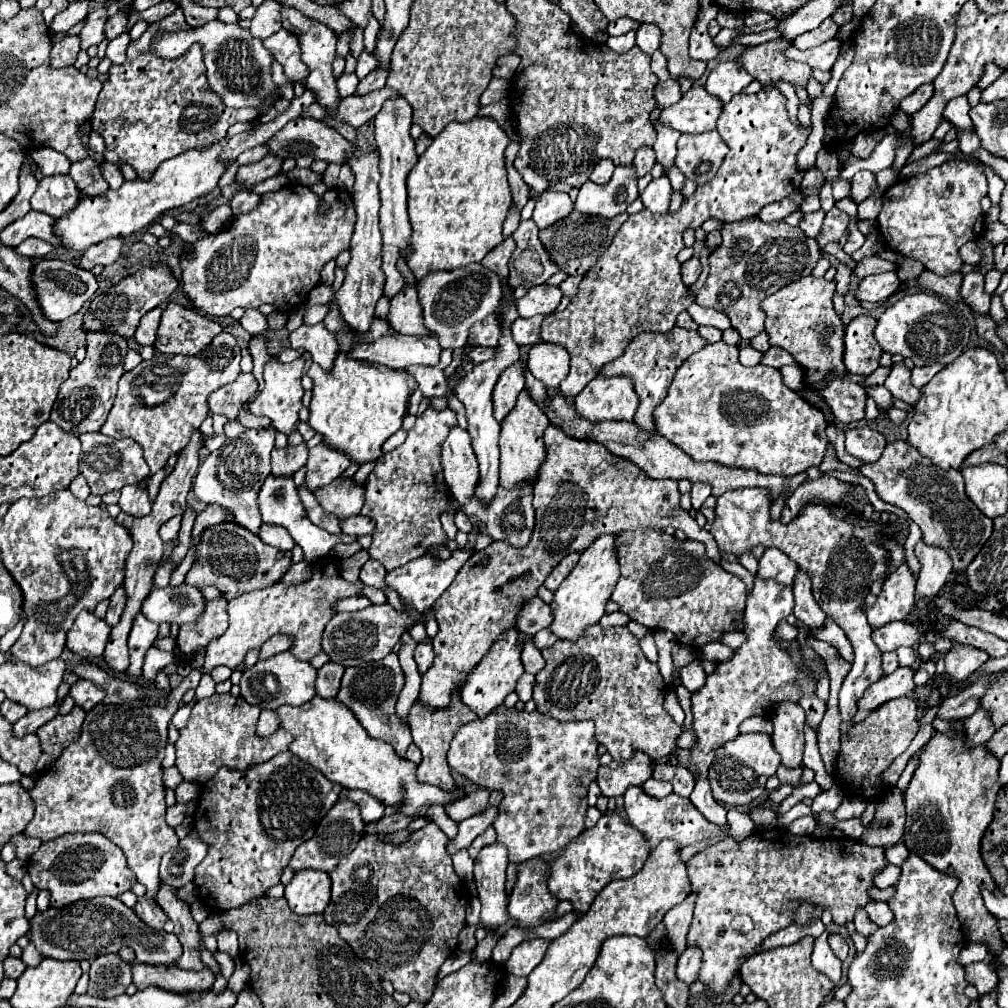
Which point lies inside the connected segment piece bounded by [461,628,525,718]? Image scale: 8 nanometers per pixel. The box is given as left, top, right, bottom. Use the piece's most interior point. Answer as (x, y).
(496, 676)

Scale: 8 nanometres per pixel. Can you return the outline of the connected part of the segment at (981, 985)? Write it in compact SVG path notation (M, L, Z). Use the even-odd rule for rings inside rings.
M982 961L964 967L967 982L977 988L979 995L989 993L997 986L997 972L989 965L988 962Z

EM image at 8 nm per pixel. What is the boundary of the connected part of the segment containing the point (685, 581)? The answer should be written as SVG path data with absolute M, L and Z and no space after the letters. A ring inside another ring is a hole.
M643 528L633 532L617 534L617 558L621 568L621 578L611 594L611 600L619 604L621 612L625 612L631 620L651 628L651 630L669 630L677 636L681 644L701 648L707 642L719 640L723 632L735 630L733 622L741 622L739 630L743 630L743 610L745 610L745 584L725 572L719 564L705 556L705 546L695 540L677 540L663 530Z

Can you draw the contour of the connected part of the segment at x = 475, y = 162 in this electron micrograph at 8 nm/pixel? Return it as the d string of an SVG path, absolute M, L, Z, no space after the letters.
M475 116L469 122L447 124L445 130L433 138L433 144L419 156L407 176L409 222L413 228L407 266L417 280L421 280L429 270L455 270L469 262L481 262L487 252L505 240L501 228L511 204L511 188L505 168L505 148L509 142L509 136L501 130L497 120Z

